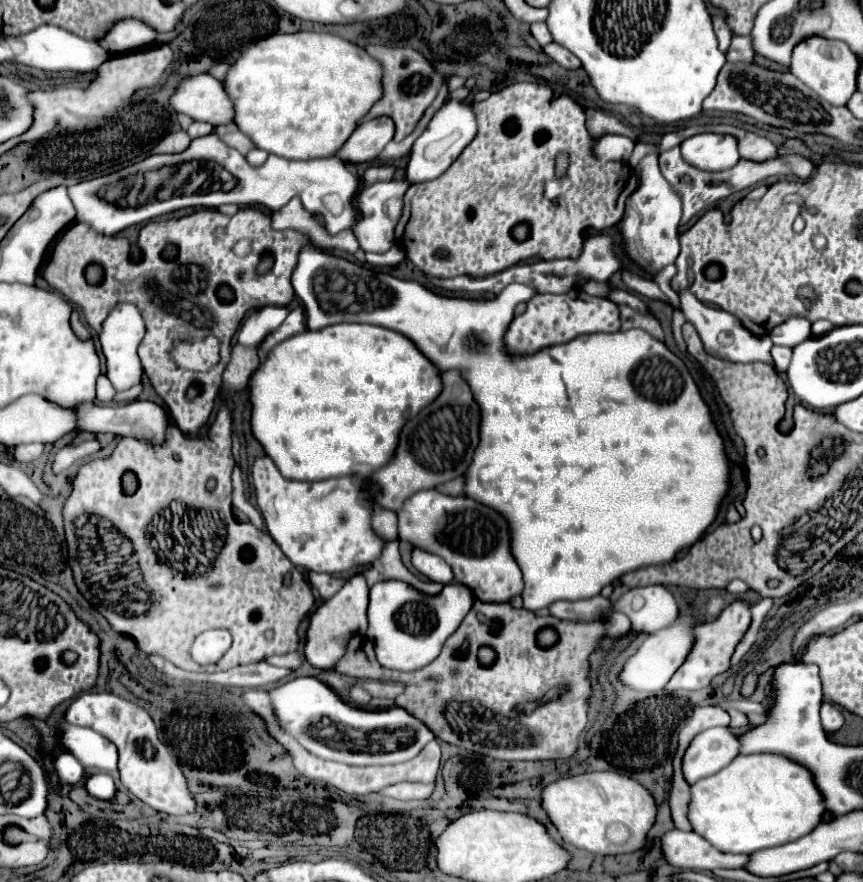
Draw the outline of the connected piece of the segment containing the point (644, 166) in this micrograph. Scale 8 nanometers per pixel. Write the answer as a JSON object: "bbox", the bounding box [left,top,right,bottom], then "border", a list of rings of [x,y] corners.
{"bbox":[622,154,682,276],"border":[[[658,154],[644,156],[634,168],[638,174],[638,188],[626,200],[626,214],[622,220],[622,246],[628,258],[638,264],[648,276],[656,276],[664,266],[674,264],[680,254],[678,228],[682,220],[682,200],[680,194],[666,182],[658,168]]]}

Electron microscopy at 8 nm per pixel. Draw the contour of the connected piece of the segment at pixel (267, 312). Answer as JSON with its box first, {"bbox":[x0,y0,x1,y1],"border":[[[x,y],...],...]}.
{"bbox":[238,306,288,348],"border":[[[266,306],[256,310],[238,330],[238,344],[252,344],[252,348],[256,348],[270,332],[274,332],[284,322],[286,316],[288,308]]]}

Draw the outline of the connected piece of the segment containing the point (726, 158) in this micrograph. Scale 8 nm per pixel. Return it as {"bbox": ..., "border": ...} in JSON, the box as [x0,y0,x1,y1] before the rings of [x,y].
{"bbox":[680,134,740,170],"border":[[[696,134],[680,144],[682,156],[688,164],[700,170],[728,170],[740,160],[738,144],[728,134]]]}

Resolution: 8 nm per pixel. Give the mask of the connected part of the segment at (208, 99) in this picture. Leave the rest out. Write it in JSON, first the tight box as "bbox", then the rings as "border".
{"bbox":[170,74,234,126],"border":[[[210,74],[184,78],[176,88],[176,94],[170,98],[170,106],[180,114],[212,126],[234,122],[232,100],[228,100],[224,84]]]}

